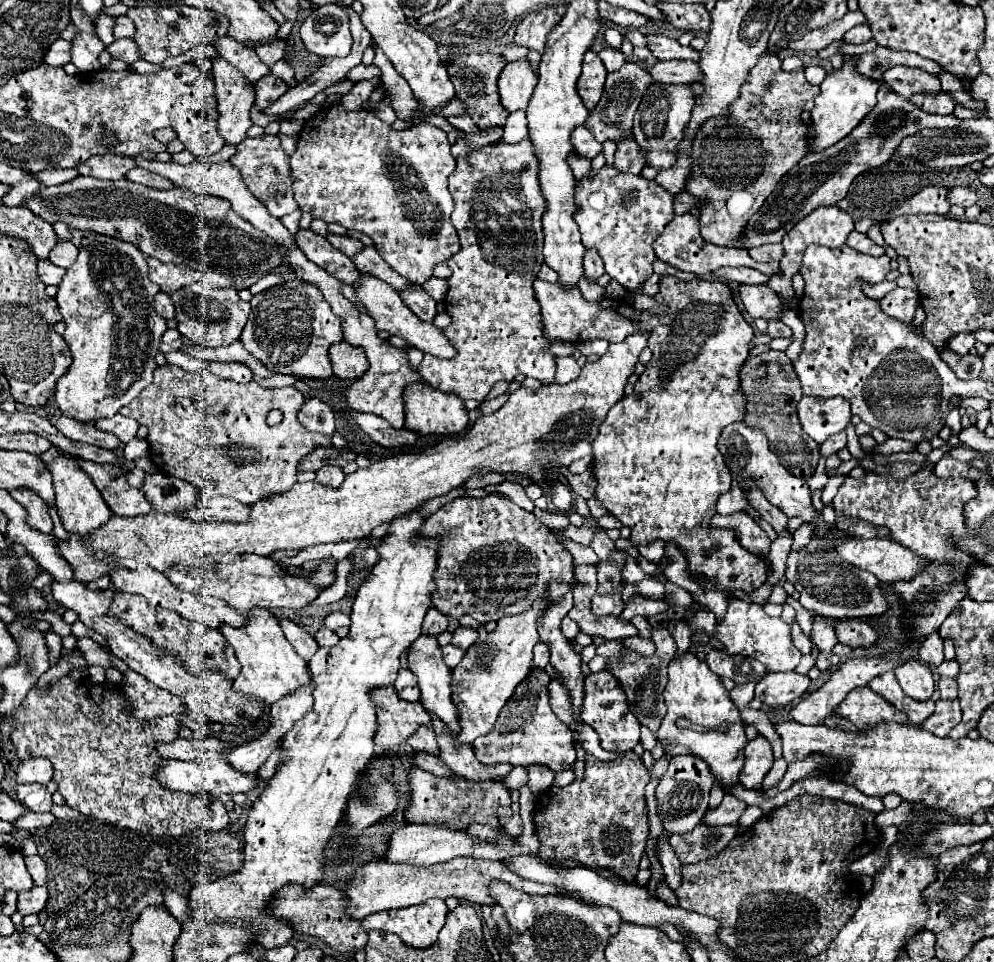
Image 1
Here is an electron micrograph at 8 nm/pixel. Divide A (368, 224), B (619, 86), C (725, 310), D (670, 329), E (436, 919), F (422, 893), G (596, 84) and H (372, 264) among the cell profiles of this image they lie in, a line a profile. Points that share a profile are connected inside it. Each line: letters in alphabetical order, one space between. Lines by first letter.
A
B
C D
E
F
G
H

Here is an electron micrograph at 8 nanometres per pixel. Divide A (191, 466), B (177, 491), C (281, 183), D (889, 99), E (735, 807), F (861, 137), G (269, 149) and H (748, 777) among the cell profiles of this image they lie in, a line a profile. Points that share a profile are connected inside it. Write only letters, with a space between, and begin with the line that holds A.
A
B
C G
D F
E
H

